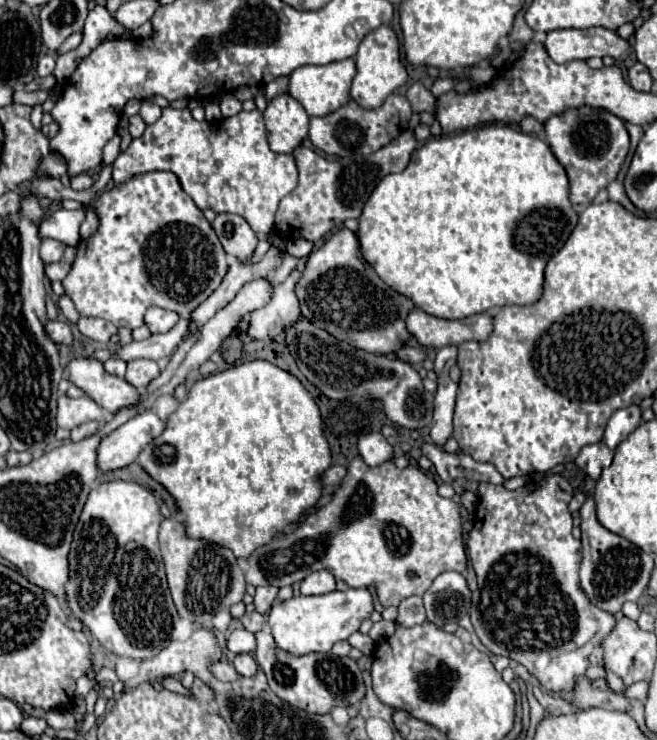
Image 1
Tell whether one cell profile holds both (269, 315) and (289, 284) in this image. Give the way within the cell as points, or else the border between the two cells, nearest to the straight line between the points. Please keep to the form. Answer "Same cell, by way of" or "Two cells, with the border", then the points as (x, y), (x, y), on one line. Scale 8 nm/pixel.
Same cell, by way of (280, 300)

